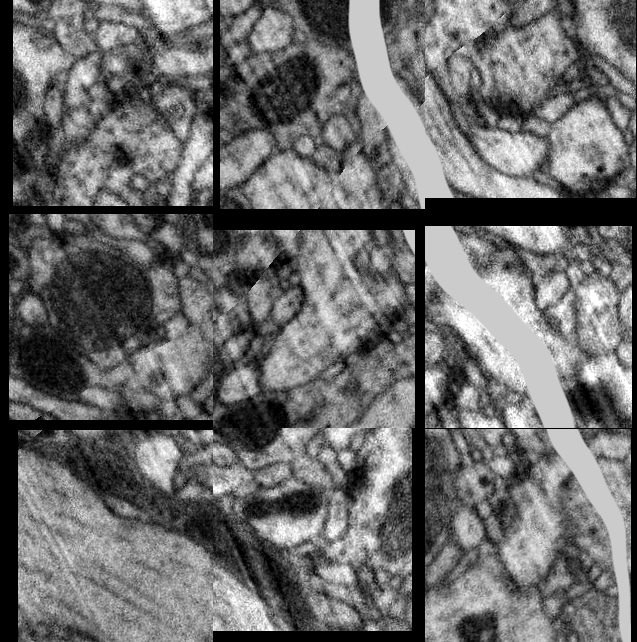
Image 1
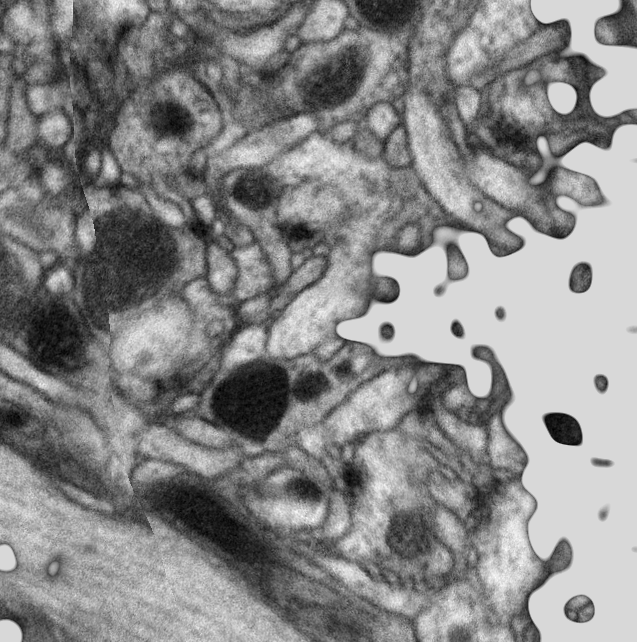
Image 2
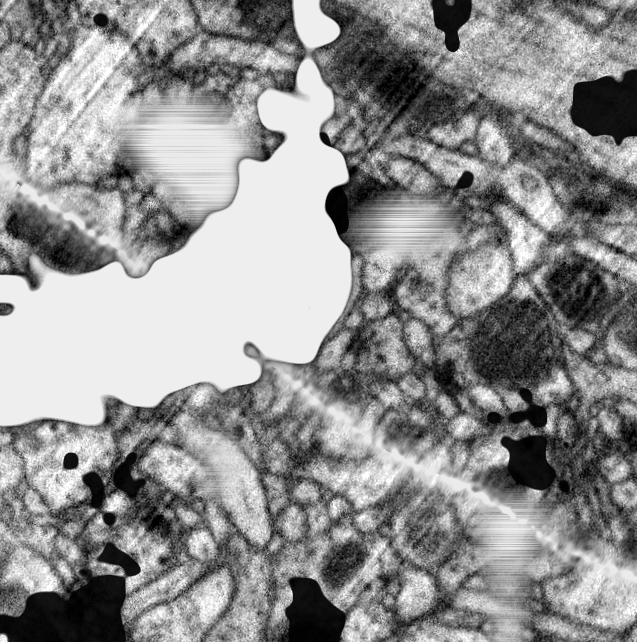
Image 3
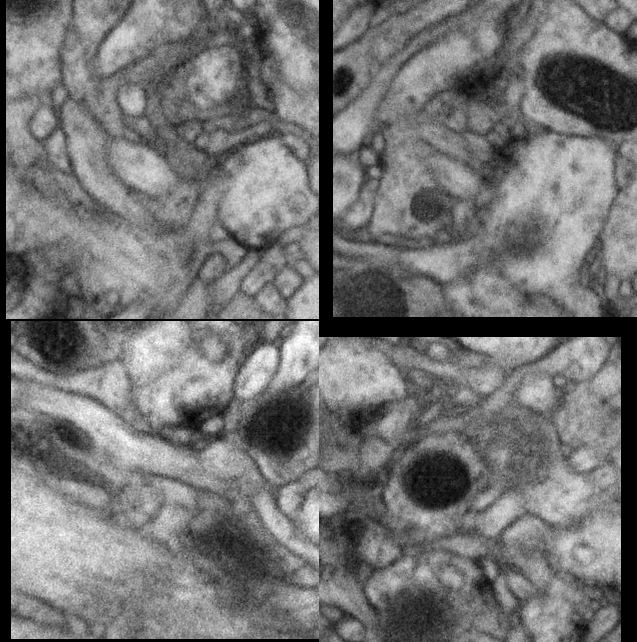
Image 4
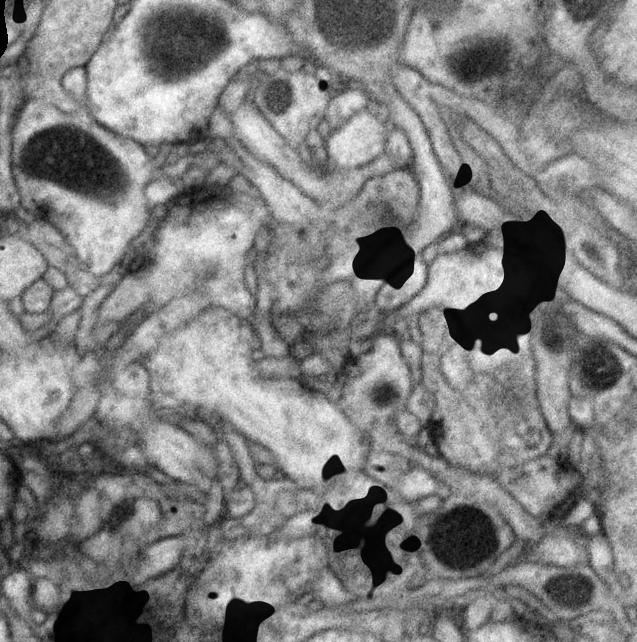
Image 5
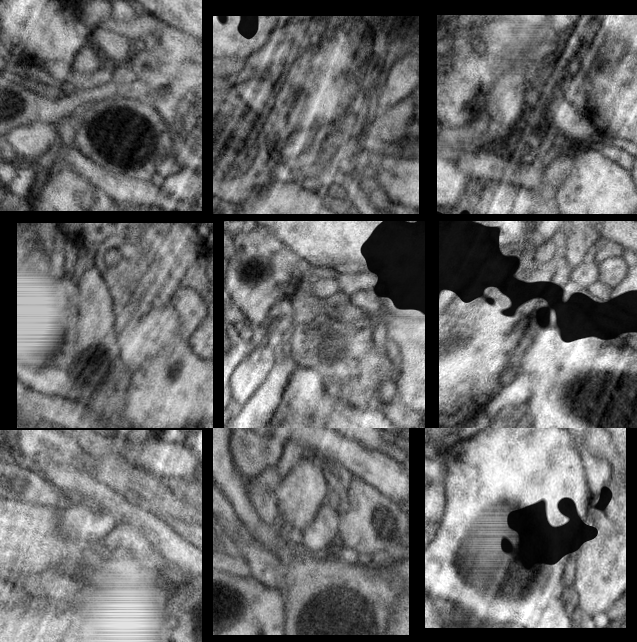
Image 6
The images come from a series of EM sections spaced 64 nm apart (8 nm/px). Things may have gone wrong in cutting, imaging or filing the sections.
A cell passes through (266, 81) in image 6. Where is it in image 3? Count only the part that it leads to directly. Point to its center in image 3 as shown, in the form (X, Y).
(417, 595)

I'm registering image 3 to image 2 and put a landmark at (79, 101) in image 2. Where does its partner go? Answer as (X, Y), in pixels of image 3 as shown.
(592, 480)

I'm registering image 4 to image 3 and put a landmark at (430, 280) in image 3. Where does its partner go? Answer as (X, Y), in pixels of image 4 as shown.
(211, 354)

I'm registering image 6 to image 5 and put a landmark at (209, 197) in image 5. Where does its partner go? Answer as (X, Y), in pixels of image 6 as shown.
(454, 412)

